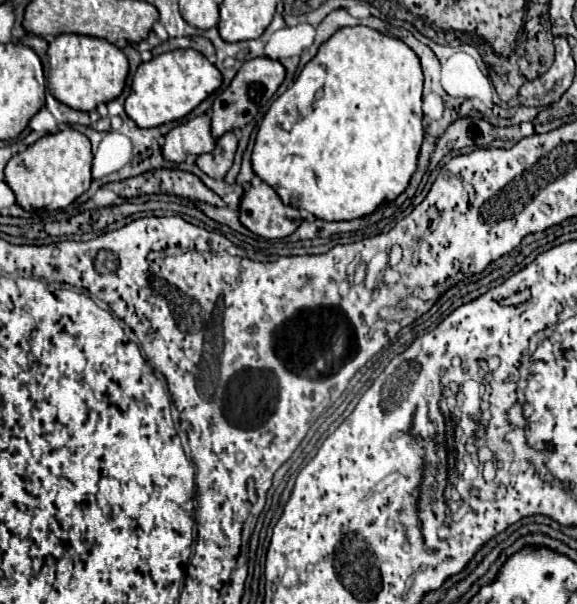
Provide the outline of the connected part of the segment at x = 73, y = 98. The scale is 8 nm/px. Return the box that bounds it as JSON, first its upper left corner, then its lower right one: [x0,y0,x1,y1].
[49,34,129,110]

